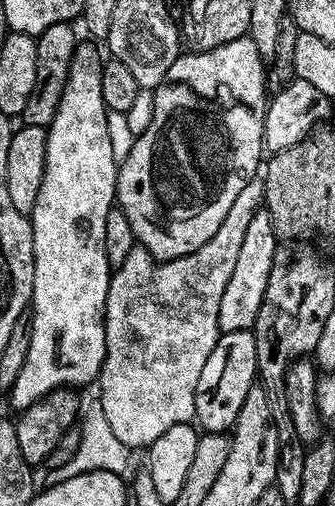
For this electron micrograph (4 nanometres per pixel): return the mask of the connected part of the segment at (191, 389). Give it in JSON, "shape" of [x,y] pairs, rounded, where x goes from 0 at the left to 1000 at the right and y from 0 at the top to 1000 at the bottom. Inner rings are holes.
{"shape":[[[764,348],[719,372],[707,395],[696,395],[696,411],[684,411],[672,435],[660,435],[660,451],[648,451],[642,464],[600,482],[588,498],[564,498],[564,506],[519,510],[510,518],[466,518],[430,486],[406,482],[373,518],[334,540],[316,579],[316,704],[290,765],[337,856],[388,887],[448,883],[493,846],[579,828],[588,755],[660,658],[648,623],[672,561],[684,561],[684,545],[696,545],[696,522],[707,522],[743,435],[755,435],[761,417],[782,407],[785,354]]]}

